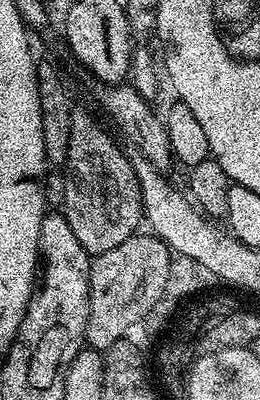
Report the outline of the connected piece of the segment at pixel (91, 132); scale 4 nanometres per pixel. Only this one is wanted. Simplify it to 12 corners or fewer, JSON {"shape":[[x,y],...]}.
{"shape":[[70,113],[63,214],[96,257],[143,223],[129,155]]}

